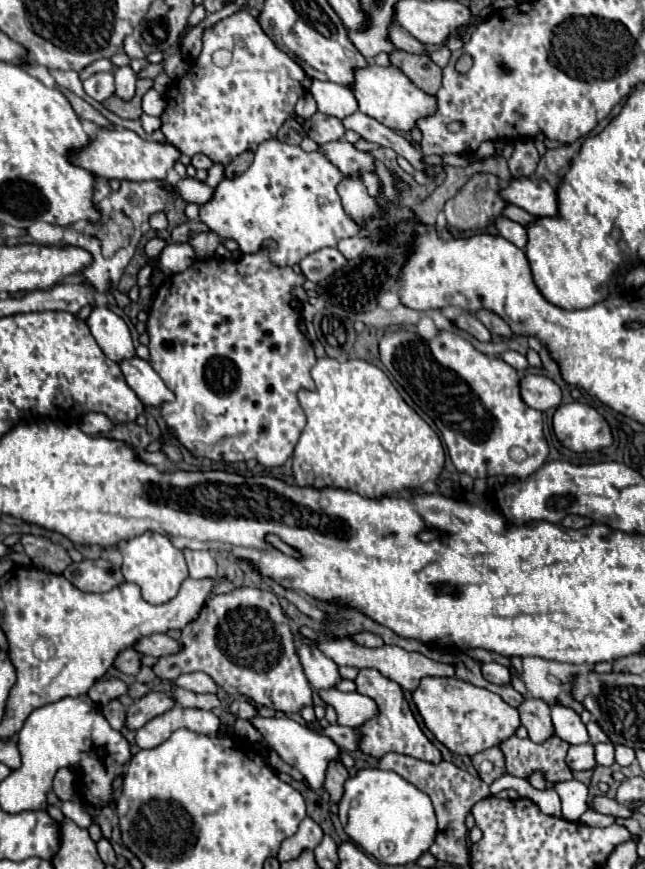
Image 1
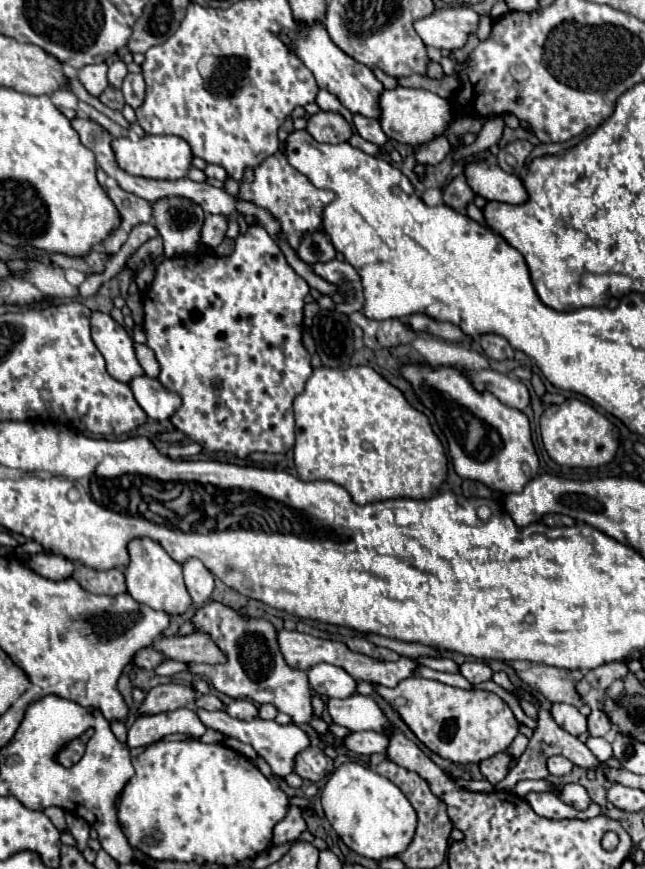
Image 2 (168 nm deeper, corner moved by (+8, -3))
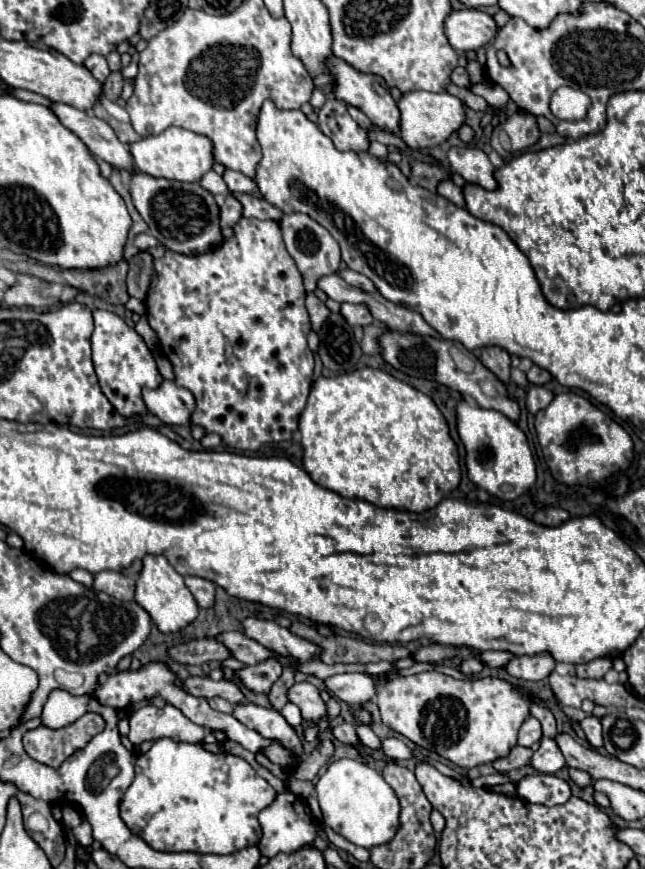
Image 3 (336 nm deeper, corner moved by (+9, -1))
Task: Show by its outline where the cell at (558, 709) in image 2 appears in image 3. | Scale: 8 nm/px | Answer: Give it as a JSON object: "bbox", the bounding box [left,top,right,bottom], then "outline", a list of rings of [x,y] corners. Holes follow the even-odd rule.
{"bbox":[578,715,602,749],"outline":[[[590,715],[590,717],[584,717],[582,721],[578,721],[578,725],[584,729],[584,733],[586,733],[586,737],[588,737],[588,741],[590,741],[590,745],[594,749],[602,747],[602,725],[600,725],[600,719]]]}

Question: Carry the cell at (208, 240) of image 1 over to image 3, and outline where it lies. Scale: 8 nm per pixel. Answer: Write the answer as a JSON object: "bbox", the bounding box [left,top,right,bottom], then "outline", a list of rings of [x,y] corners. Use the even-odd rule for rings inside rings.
{"bbox":[220,197,242,229],"outline":[[[226,197],[222,207],[220,207],[220,227],[226,229],[226,227],[234,227],[236,221],[240,219],[242,215],[242,205],[234,199],[234,197]]]}

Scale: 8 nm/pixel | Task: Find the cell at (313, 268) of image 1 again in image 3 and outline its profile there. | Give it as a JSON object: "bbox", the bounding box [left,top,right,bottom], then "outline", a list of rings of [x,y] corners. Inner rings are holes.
{"bbox":[338,269,374,291],"outline":[[[340,269],[338,271],[338,275],[346,281],[346,283],[350,283],[350,285],[354,285],[354,287],[360,287],[360,289],[364,289],[364,291],[374,291],[374,283],[366,277],[366,275],[360,275],[360,273],[356,273],[356,271],[352,271],[352,269]]]}

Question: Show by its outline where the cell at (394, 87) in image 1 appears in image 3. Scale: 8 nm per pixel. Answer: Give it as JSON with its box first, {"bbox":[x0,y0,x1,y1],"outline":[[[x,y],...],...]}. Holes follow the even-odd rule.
{"bbox":[398,91,464,149],"outline":[[[408,91],[400,97],[398,109],[400,109],[398,135],[410,149],[436,147],[436,145],[444,143],[464,123],[464,103],[446,91],[440,91],[440,93]]]}

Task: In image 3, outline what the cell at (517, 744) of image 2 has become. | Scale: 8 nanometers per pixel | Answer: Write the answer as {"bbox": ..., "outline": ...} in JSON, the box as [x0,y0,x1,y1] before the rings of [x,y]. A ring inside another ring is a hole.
{"bbox":[518,717,542,747],"outline":[[[528,717],[528,719],[522,723],[522,727],[520,727],[518,745],[522,745],[522,747],[530,747],[532,743],[540,741],[540,737],[542,737],[542,729],[540,729],[540,723],[538,723],[538,719],[534,719],[534,717]]]}

